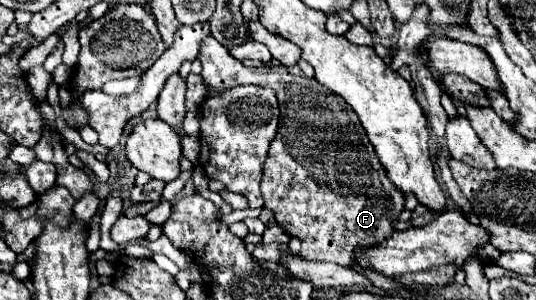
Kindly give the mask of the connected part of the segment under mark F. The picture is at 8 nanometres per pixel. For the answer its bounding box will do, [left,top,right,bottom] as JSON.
[198,36,404,266]

